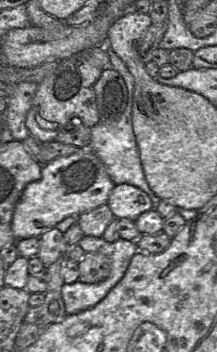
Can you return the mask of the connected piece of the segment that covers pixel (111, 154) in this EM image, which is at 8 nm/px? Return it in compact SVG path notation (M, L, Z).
M106 43L105 48L109 56L111 67L120 73L126 83L128 100L125 110L118 121L115 123L98 122L91 128L91 139L88 148L102 161L107 174L115 185L126 183L140 188L148 194L155 208L162 200L151 190L146 181L132 126L134 78L126 64Z

